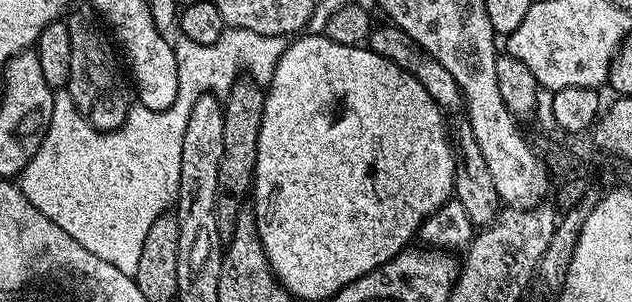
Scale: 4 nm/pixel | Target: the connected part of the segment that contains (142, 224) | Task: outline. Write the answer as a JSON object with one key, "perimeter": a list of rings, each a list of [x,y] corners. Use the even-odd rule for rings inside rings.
{"perimeter":[[[228,27],[222,33],[222,37],[218,37],[218,41],[214,41],[214,45],[194,45],[194,41],[183,37],[177,38],[174,45],[180,49],[180,63],[188,63],[188,67],[196,67],[196,71],[188,71],[188,75],[184,75],[184,87],[178,87],[175,101],[166,110],[155,111],[133,105],[128,110],[126,121],[119,129],[99,131],[94,129],[94,125],[90,125],[90,121],[86,121],[86,117],[82,117],[82,113],[74,105],[67,89],[57,90],[54,94],[54,114],[50,117],[50,129],[46,129],[46,137],[42,137],[42,145],[38,145],[38,153],[34,153],[34,157],[30,157],[26,169],[21,171],[18,176],[20,192],[28,198],[30,205],[34,205],[34,209],[38,209],[38,213],[46,213],[46,217],[50,217],[50,221],[54,221],[62,229],[66,229],[66,233],[70,233],[70,237],[74,237],[74,241],[78,241],[78,245],[82,245],[82,249],[90,249],[90,253],[94,253],[94,257],[102,257],[102,261],[110,261],[110,265],[114,265],[114,269],[122,269],[122,273],[133,277],[138,273],[138,260],[142,258],[142,245],[146,241],[146,233],[150,230],[150,225],[154,225],[154,221],[158,221],[158,217],[165,214],[176,202],[176,194],[180,188],[180,174],[182,173],[182,133],[186,133],[186,121],[190,121],[190,109],[194,109],[194,101],[198,101],[200,95],[209,93],[217,97],[227,96],[228,90],[235,85],[237,79],[241,78],[242,73],[254,77],[255,82],[261,85],[267,84],[286,43],[279,35],[259,35],[250,33],[250,29]]]}

